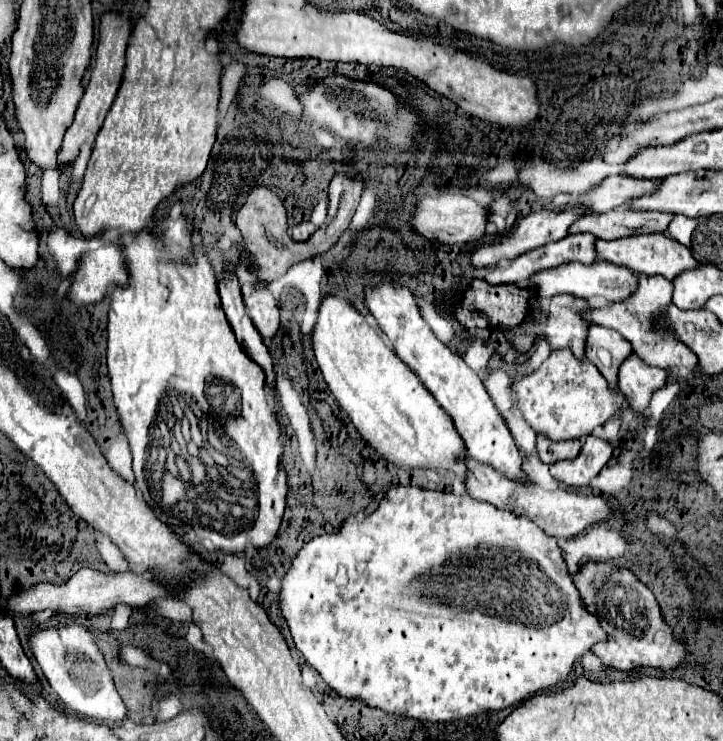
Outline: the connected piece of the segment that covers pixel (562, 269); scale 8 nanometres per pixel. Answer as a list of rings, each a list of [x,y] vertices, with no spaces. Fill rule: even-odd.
[[[597,261],[593,265],[565,263],[565,265],[559,265],[559,267],[531,275],[531,279],[525,287],[533,289],[533,299],[549,299],[555,295],[569,293],[573,297],[583,297],[590,307],[604,307],[609,303],[627,299],[637,287],[637,277],[631,271],[627,271],[627,267],[611,265],[607,261]]]

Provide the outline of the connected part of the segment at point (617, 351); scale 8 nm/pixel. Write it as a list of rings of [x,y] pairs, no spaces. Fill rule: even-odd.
[[[591,325],[585,339],[585,357],[595,363],[601,375],[615,385],[617,383],[617,371],[619,365],[633,353],[631,343],[623,339],[617,331],[611,331],[607,327]]]

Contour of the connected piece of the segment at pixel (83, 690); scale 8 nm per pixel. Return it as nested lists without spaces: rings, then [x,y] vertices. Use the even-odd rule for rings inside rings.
[[[75,623],[53,629],[35,627],[27,635],[29,649],[37,659],[45,679],[71,711],[83,717],[101,717],[101,721],[107,723],[121,723],[125,719],[127,709],[113,685],[113,677],[107,669],[103,653],[95,645],[95,637],[87,627]]]

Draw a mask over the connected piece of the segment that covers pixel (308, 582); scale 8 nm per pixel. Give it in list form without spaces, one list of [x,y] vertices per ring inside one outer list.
[[[393,487],[387,491],[377,511],[367,515],[363,521],[349,517],[339,533],[311,539],[285,573],[277,605],[289,625],[295,647],[337,695],[343,699],[355,699],[371,709],[381,709],[385,713],[411,717],[417,721],[451,721],[481,711],[497,711],[519,704],[519,701],[565,681],[573,669],[573,663],[583,653],[589,653],[595,643],[607,639],[607,633],[599,627],[599,619],[583,609],[579,591],[571,581],[557,541],[539,529],[531,519],[517,517],[509,511],[499,511],[489,503],[473,501],[469,495],[457,497],[455,493],[427,491],[421,487]]]

